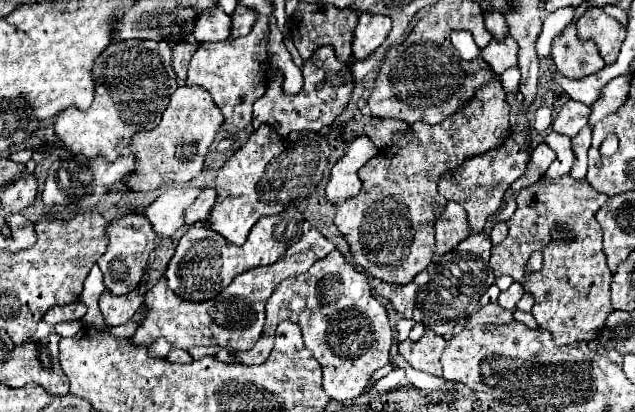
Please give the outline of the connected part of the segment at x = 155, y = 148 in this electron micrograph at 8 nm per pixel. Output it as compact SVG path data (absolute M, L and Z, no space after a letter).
M179 87L171 95L171 103L165 109L159 125L151 131L135 133L131 139L131 147L135 149L135 167L123 181L127 191L153 191L167 183L187 183L197 177L203 171L207 149L221 125L223 115L205 89Z

